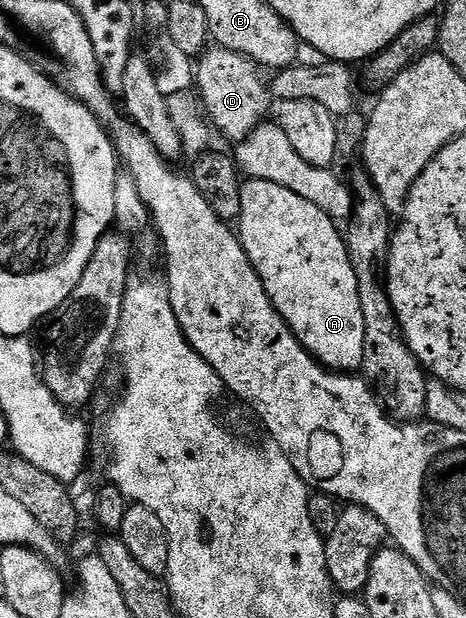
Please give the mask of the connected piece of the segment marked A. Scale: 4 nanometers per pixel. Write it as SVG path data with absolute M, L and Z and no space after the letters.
M247 178L240 188L237 237L275 311L286 320L299 343L332 372L358 371L363 365L365 316L361 312L361 295L357 292L357 272L337 222L289 188L270 183L269 180Z

